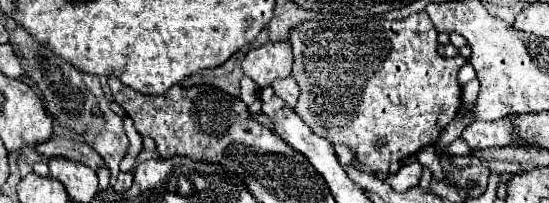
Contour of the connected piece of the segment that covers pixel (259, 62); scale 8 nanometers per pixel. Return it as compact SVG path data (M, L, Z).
M289 41L265 43L257 49L251 49L241 65L245 75L249 75L259 87L267 87L275 79L291 75L291 65L293 65L291 45Z

